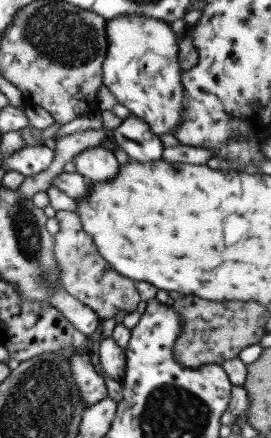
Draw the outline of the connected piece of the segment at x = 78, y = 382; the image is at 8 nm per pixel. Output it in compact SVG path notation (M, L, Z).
M68 353L70 373L75 381L75 388L85 407L97 404L107 396L106 386L101 375L95 372L89 361L90 355L82 353Z

